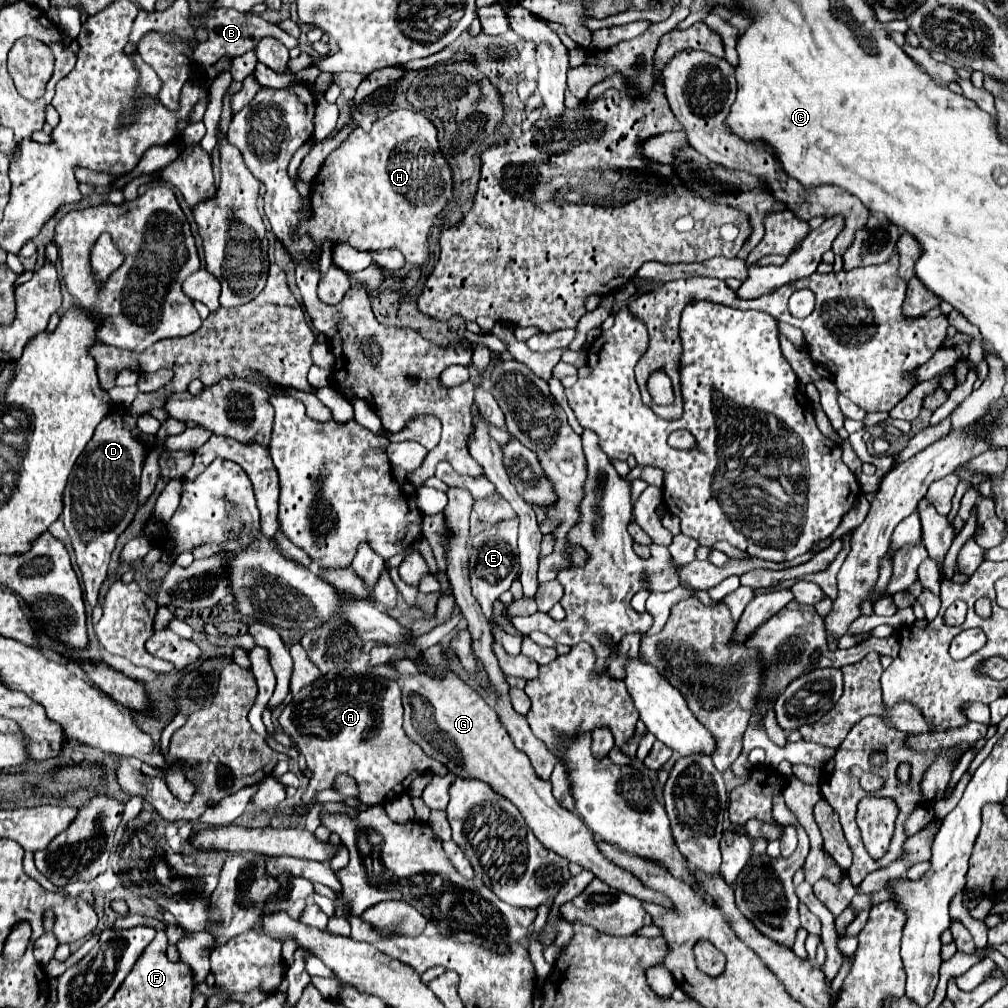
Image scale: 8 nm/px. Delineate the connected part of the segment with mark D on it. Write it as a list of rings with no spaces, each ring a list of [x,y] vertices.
[[[117,407],[97,425],[93,439],[79,455],[63,493],[61,519],[65,521],[65,529],[71,537],[83,579],[85,599],[91,607],[97,605],[99,589],[107,577],[107,565],[115,549],[115,541],[137,513],[135,497],[139,491],[145,447],[123,429],[123,413],[125,411]]]

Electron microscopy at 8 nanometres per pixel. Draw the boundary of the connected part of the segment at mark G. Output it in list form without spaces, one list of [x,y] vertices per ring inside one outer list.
[[[441,671],[441,679],[431,679],[429,675],[417,675],[417,683],[403,683],[403,707],[405,707],[405,721],[403,721],[403,729],[405,733],[435,761],[439,761],[441,765],[445,765],[449,769],[449,773],[453,773],[455,777],[477,777],[479,781],[485,781],[495,793],[499,793],[501,797],[509,799],[523,815],[525,823],[531,827],[531,831],[535,833],[535,837],[551,851],[559,853],[561,857],[565,857],[571,863],[581,865],[583,869],[591,871],[599,881],[611,885],[617,891],[623,891],[627,895],[633,895],[641,901],[649,901],[649,903],[657,903],[665,909],[671,909],[673,903],[669,901],[669,897],[665,897],[663,893],[657,893],[653,889],[647,889],[631,871],[617,867],[613,861],[609,861],[595,845],[593,833],[589,833],[587,825],[571,811],[563,809],[555,797],[551,795],[551,783],[539,779],[533,773],[533,767],[529,763],[529,759],[525,757],[525,753],[521,753],[519,749],[515,749],[507,729],[501,725],[495,709],[485,703],[477,691],[473,691],[465,681],[461,681],[457,675],[453,675],[451,671]]]

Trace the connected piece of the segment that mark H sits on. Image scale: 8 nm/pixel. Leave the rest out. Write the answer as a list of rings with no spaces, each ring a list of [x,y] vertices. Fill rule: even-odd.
[[[399,109],[383,119],[377,119],[371,131],[355,127],[339,145],[339,149],[335,149],[325,159],[311,187],[311,205],[315,219],[305,221],[301,229],[313,237],[319,249],[325,239],[331,239],[333,243],[345,241],[359,251],[399,249],[409,265],[423,265],[429,257],[427,235],[431,221],[445,209],[451,197],[451,167],[441,155],[435,125],[427,117],[423,117],[423,113],[417,113],[413,109]]]

